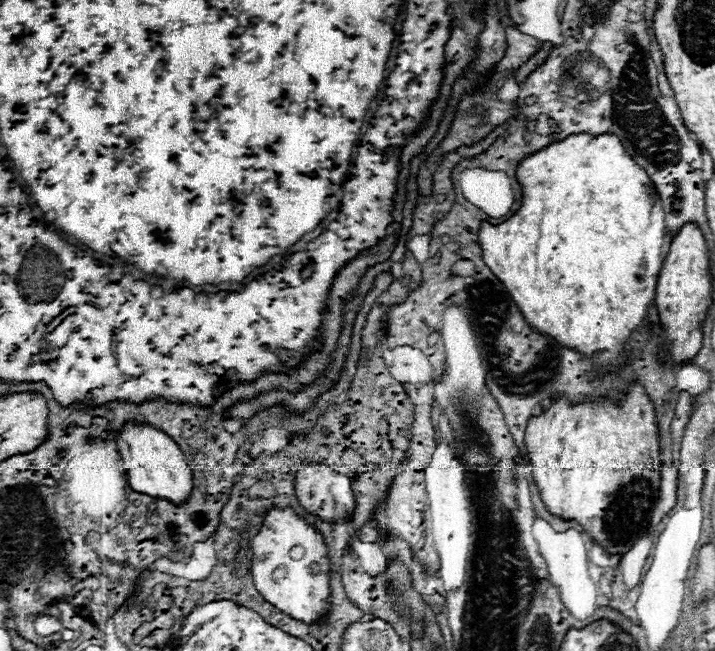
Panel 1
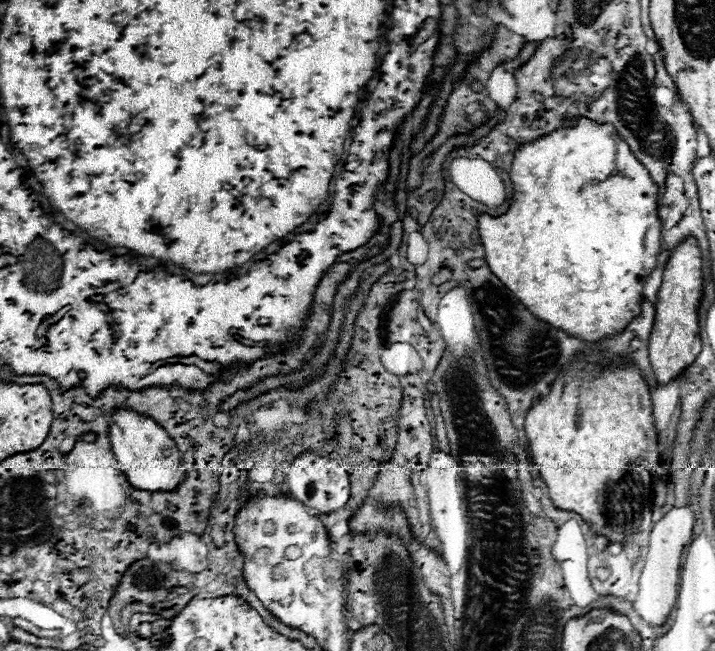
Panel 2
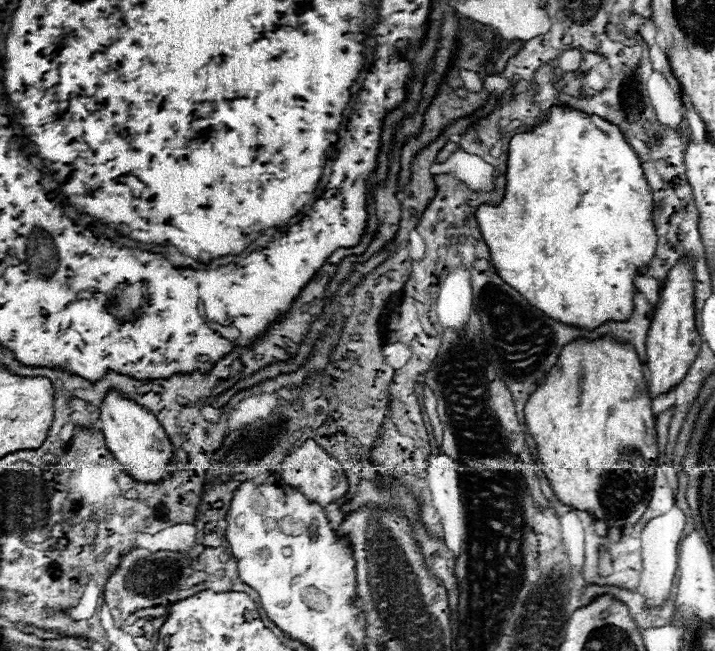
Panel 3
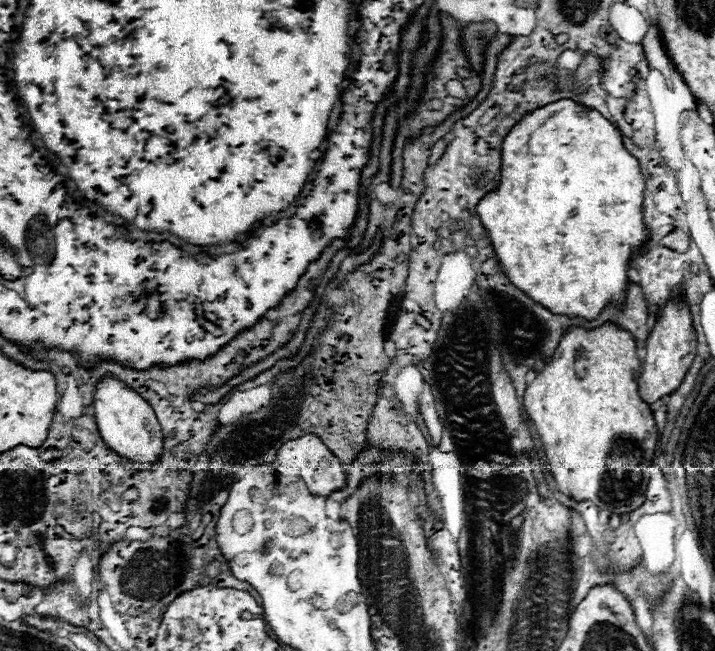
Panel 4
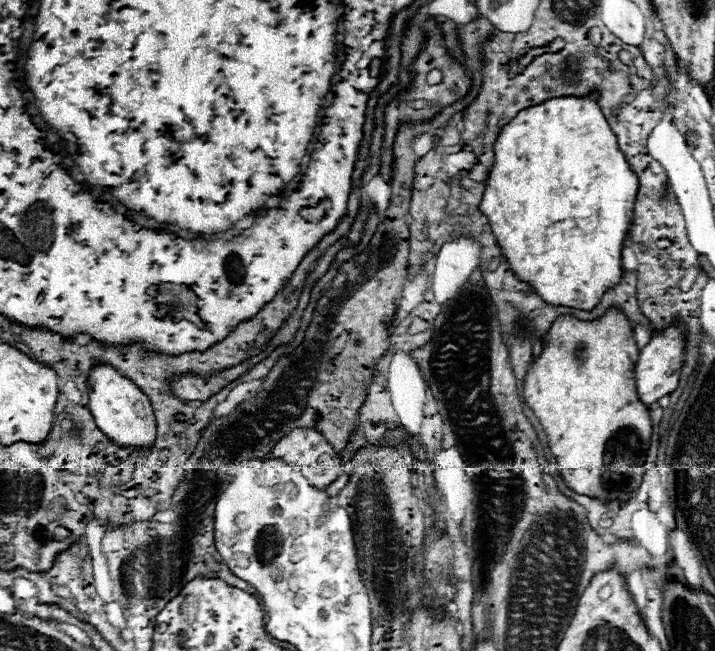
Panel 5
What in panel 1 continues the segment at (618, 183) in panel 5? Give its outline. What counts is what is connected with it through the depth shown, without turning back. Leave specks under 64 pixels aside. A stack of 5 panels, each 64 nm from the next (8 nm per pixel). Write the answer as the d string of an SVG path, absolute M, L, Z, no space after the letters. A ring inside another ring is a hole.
M580 132L580 134L570 134L564 140L554 140L550 146L526 156L518 164L516 180L518 180L520 190L522 190L520 208L508 220L504 220L500 224L490 224L486 220L480 224L480 246L482 246L484 264L506 286L506 290L512 296L512 300L518 304L518 308L522 310L522 314L526 316L526 320L534 328L538 328L544 334L550 334L552 338L556 338L566 348L574 348L574 350L578 350L582 354L592 354L594 364L602 372L606 368L618 366L618 362L624 362L622 344L628 340L630 332L638 324L644 322L644 318L648 316L648 310L652 308L652 302L654 302L654 288L656 288L656 280L658 280L658 272L660 272L662 244L664 244L664 236L666 236L664 208L662 208L660 196L656 192L656 186L652 184L652 180L646 174L646 170L632 160L632 156L626 152L626 148L618 140L618 136L608 134L608 132L598 134L598 136Z

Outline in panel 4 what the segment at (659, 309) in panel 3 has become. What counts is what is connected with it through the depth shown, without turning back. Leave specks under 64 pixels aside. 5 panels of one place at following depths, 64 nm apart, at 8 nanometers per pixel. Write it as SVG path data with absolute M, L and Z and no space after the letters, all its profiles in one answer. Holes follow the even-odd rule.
M670 302L662 310L662 316L654 324L646 340L646 356L642 360L642 372L638 376L640 398L646 404L654 404L662 396L672 394L680 386L686 370L690 368L694 354L696 354L696 332L692 328L690 312L684 306L684 302Z

